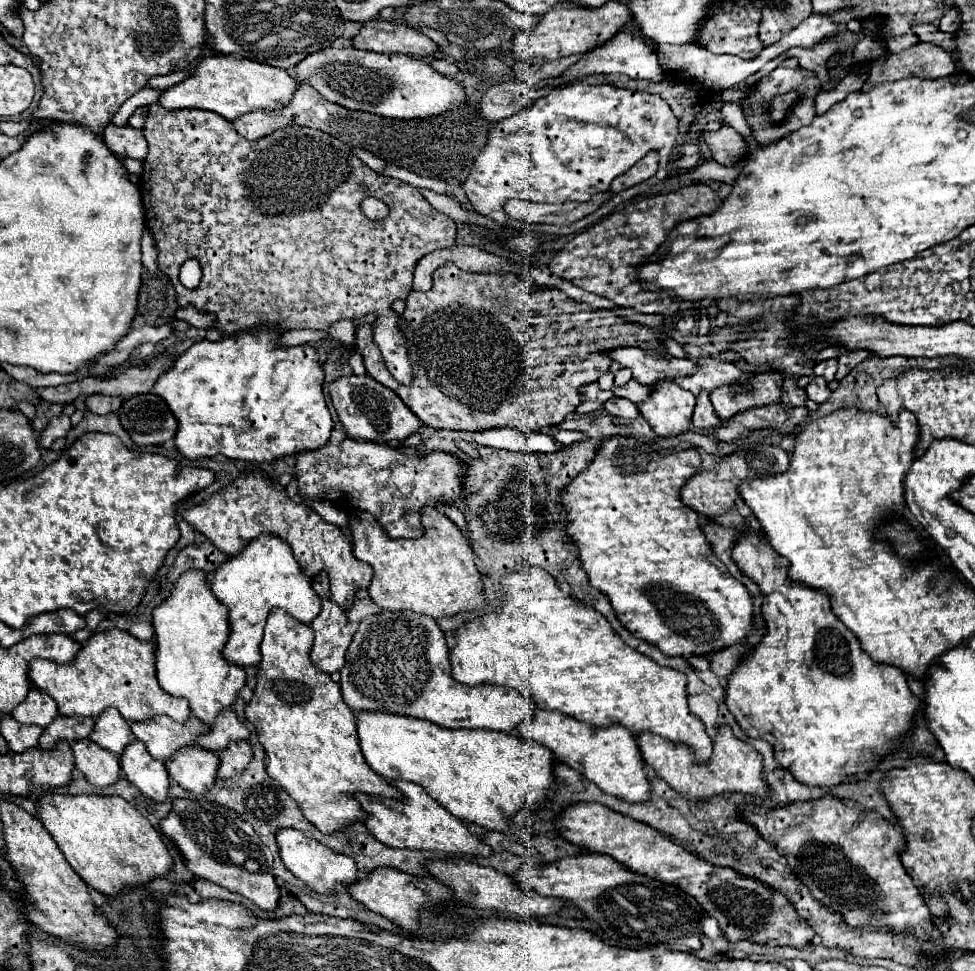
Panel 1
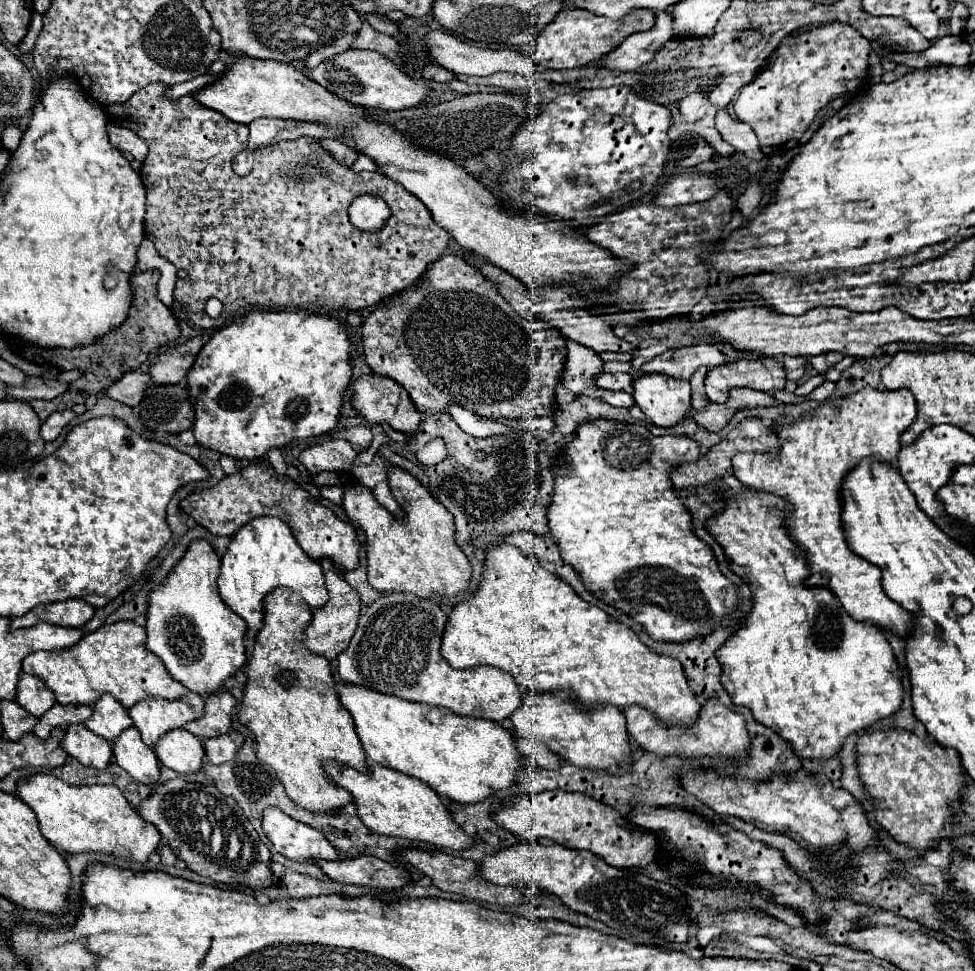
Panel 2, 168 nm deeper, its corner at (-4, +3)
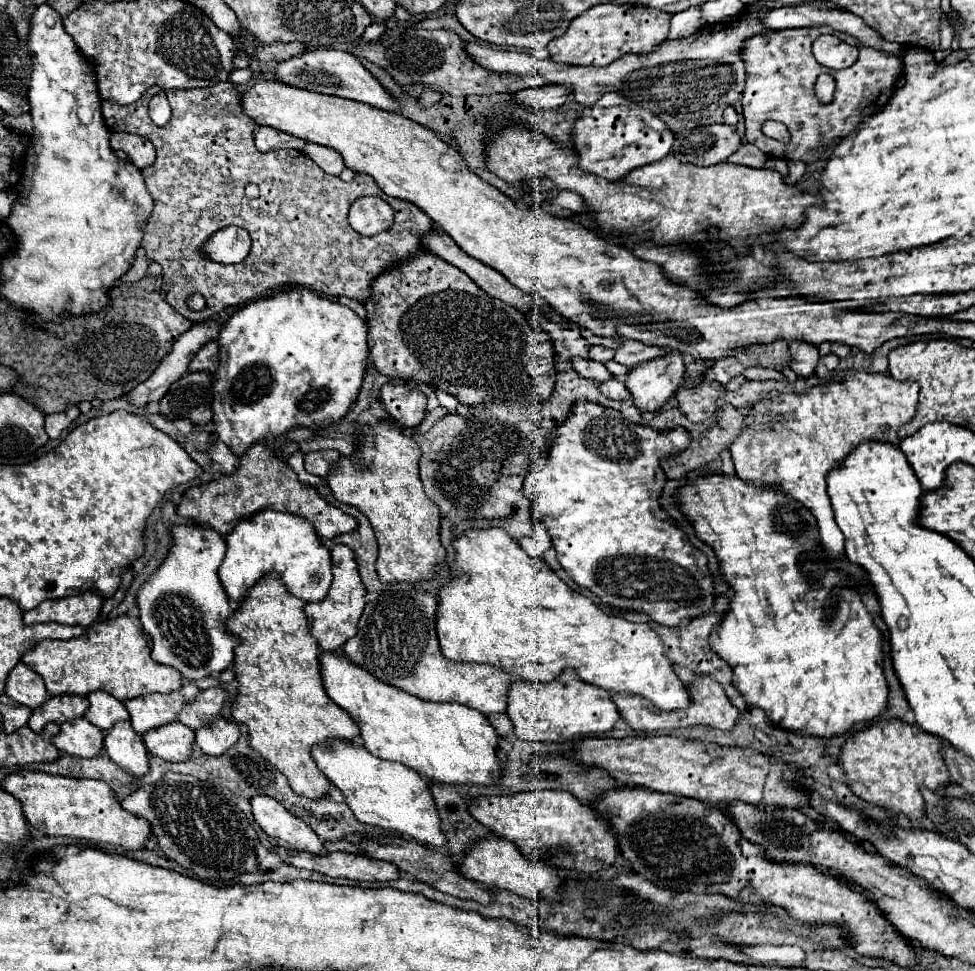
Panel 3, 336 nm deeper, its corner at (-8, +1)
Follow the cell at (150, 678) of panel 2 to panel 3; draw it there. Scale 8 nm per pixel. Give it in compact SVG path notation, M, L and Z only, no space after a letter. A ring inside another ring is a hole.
M131 615L99 621L71 641L43 641L23 653L21 661L41 675L51 695L89 695L97 689L127 701L147 693L171 693L181 687L179 671L151 659L151 637Z

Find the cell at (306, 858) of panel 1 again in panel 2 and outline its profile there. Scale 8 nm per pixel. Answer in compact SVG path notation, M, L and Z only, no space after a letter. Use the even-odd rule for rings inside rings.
M269 807L263 813L263 831L275 851L291 861L315 863L317 859L339 859L339 851L325 839L323 833L291 819L281 809Z

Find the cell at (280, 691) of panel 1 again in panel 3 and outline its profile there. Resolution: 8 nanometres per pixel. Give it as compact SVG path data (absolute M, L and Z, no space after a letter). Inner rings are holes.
M271 571L265 577L261 577L255 583L255 587L247 591L245 599L239 603L239 609L227 619L225 623L227 633L239 637L241 641L239 647L235 647L235 677L239 681L239 693L237 699L233 701L231 715L237 723L247 725L251 747L259 749L259 753L289 779L293 791L311 799L321 799L327 795L331 783L317 769L309 753L313 743L321 743L327 739L355 741L359 737L359 727L351 719L351 715L347 715L347 711L335 705L325 693L321 671L319 671L321 651L313 635L309 633L307 617L303 609L305 609L305 601L289 595L281 577L275 571Z

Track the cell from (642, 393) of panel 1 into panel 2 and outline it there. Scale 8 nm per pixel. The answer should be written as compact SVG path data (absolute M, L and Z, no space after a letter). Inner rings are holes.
M601 373L601 377L597 377L597 387L601 389L611 389L611 391L633 391L633 377L629 373L617 373L617 375L609 375L609 373Z

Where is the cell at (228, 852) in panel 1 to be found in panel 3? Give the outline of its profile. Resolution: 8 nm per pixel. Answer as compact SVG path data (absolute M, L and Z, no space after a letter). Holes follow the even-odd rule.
M165 773L157 783L133 791L121 805L147 819L165 857L201 881L227 881L257 867L255 847L251 845L257 839L253 825L231 799L217 789L203 787L197 777Z

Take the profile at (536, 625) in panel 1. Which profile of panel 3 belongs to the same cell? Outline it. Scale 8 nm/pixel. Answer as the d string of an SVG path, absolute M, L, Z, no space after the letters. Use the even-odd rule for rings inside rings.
M489 527L489 529L469 529L465 531L461 537L453 539L453 549L457 553L455 561L451 563L451 569L457 573L449 583L445 583L439 591L437 591L437 613L435 613L435 627L437 627L437 637L439 637L439 643L441 643L441 653L451 659L451 661L461 661L461 663L487 663L487 665L495 665L503 671L507 671L511 677L517 677L517 679L529 679L529 681L541 681L541 683L547 683L547 681L553 681L557 679L565 667L573 667L577 671L577 675L591 683L591 685L597 685L609 693L615 693L615 691L629 691L629 693L637 693L649 701L653 701L653 705L657 709L663 709L663 711L673 711L673 709L685 709L689 705L689 693L685 689L685 685L681 683L681 679L673 673L673 667L669 663L669 659L665 657L663 653L663 643L659 639L659 635L647 625L647 623L631 623L623 617L617 617L617 615L607 615L605 611L601 611L589 597L573 591L565 581L561 581L545 561L541 559L535 559L531 555L527 555L519 543L515 539L509 537L509 533L501 527Z

